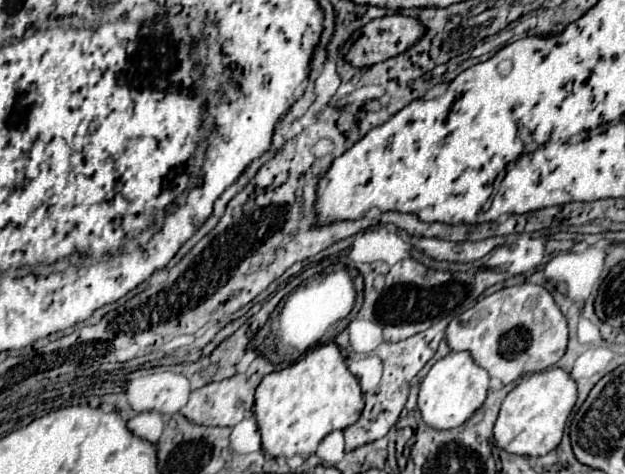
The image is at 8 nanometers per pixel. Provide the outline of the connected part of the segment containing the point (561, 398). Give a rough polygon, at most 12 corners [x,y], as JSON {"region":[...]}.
{"region":[[561,367],[505,397],[495,441],[541,457],[557,449],[577,401]]}

